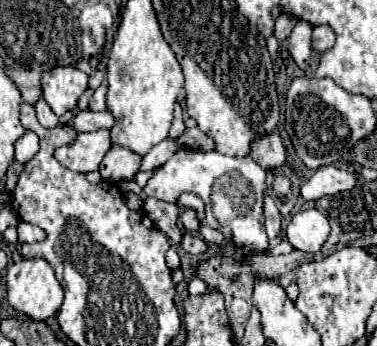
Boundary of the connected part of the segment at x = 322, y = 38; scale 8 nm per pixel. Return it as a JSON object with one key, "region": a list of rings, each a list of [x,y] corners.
{"region":[[[316,25],[314,33],[312,33],[312,47],[318,51],[326,51],[334,45],[334,39],[336,39],[336,35],[330,25]]]}

